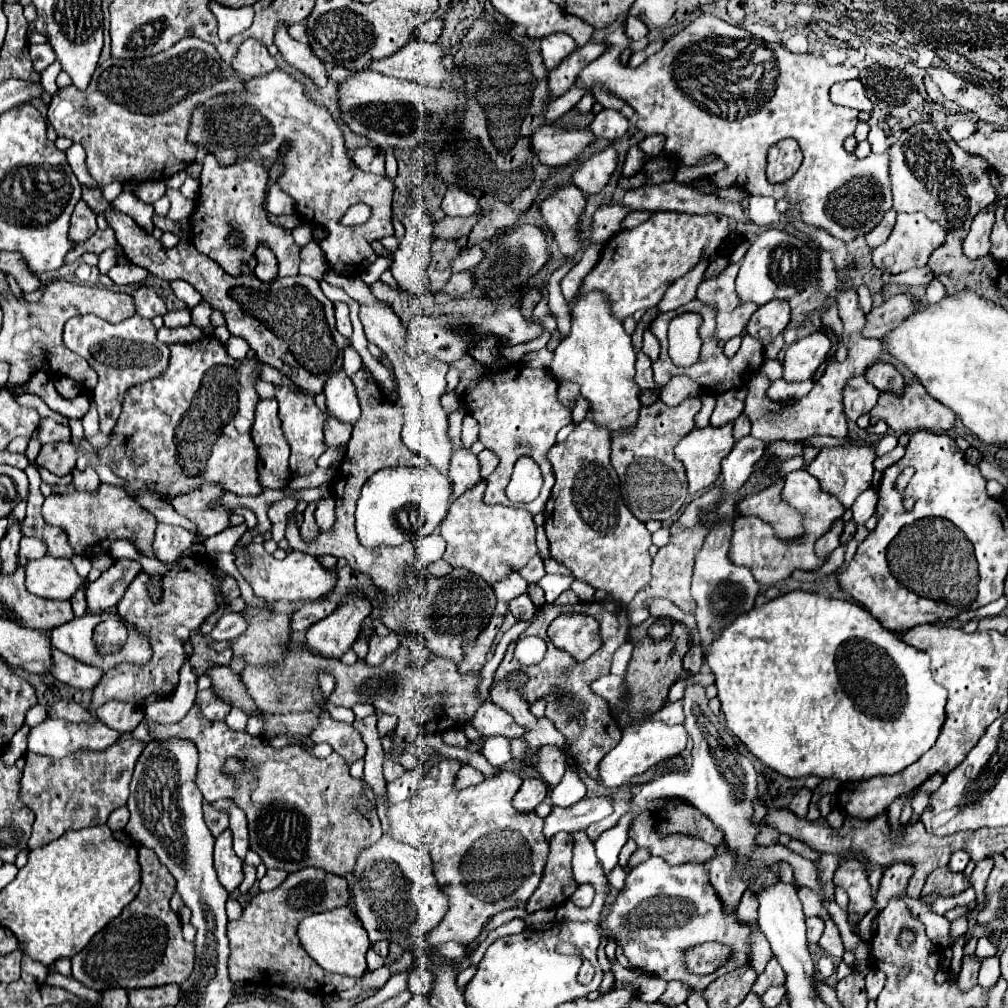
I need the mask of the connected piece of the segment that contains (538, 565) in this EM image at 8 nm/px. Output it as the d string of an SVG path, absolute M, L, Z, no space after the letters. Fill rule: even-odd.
M533 556L533 560L527 562L527 566L521 570L521 576L527 578L529 582L537 582L539 578L543 578L545 576L545 568L543 568L541 556Z

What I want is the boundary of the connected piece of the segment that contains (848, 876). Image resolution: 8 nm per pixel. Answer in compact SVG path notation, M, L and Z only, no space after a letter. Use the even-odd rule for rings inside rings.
M857 860L843 862L833 878L833 882L847 890L849 894L849 922L855 926L863 914L867 914L873 908L871 898L871 886L867 882L865 866Z

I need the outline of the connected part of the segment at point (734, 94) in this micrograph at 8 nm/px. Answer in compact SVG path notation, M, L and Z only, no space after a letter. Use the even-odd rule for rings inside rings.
M699 14L695 20L689 22L687 28L675 34L669 42L663 44L657 54L647 57L637 68L623 68L619 62L619 51L621 49L618 46L609 46L603 56L583 68L573 88L593 92L599 86L605 88L609 94L625 100L637 112L637 128L641 128L645 134L663 134L667 138L665 152L677 156L687 166L693 166L701 156L709 152L719 154L727 168L723 172L713 174L713 182L717 184L717 188L739 184L745 186L751 194L773 196L775 200L787 194L791 198L789 204L799 202L803 220L807 224L825 228L839 240L865 236L879 224L883 214L893 208L889 174L885 172L885 164L859 164L855 154L849 154L843 146L845 138L851 136L855 132L855 126L859 124L857 110L835 106L829 100L829 88L835 82L845 82L859 76L855 68L831 66L825 58L817 58L813 54L793 54L781 44L757 40L751 32L741 32L741 28L735 28L713 14ZM735 30L739 32L739 36L719 34ZM703 40L719 40L719 46L699 46L703 44ZM699 52L709 52L709 56L699 58ZM783 138L795 138L799 142L799 148L803 152L803 164L791 180L783 184L769 184L765 178L767 152Z

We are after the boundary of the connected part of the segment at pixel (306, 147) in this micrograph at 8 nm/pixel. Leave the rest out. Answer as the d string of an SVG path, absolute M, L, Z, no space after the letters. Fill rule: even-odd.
M283 70L269 72L247 82L249 94L221 94L205 104L201 104L191 118L189 140L203 144L205 150L219 156L221 164L229 164L235 158L261 158L267 164L273 164L279 156L279 146L287 140L289 150L283 158L285 174L279 178L281 188L295 200L299 214L329 230L329 238L321 242L321 250L329 266L337 272L363 272L373 264L375 252L371 248L373 240L393 234L391 224L391 200L395 186L387 176L367 174L359 170L347 156L343 134L333 120L327 106L313 102L305 96L305 86ZM303 112L305 124L291 118L291 114ZM365 202L371 206L373 216L361 226L341 226L339 218L347 212L349 206Z

